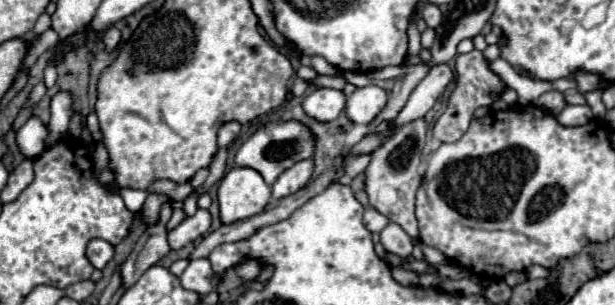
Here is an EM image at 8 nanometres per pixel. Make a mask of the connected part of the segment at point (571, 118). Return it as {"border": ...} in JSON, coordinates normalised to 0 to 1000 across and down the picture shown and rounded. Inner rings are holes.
{"border":[[[922,348],[915,367],[909,367],[906,380],[906,400],[912,413],[948,413],[954,400],[961,400],[967,380],[961,367],[958,348]]]}

